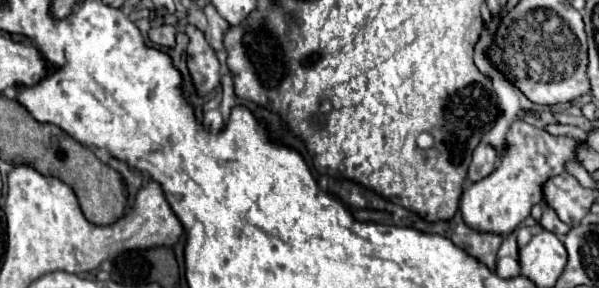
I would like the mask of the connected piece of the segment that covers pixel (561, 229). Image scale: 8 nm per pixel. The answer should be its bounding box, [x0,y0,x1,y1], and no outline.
[540,199,570,237]

